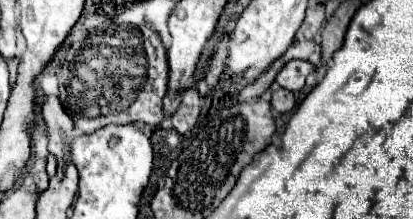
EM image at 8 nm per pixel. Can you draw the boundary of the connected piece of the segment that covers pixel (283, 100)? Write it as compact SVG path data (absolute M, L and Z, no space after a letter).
M278 89L272 95L272 109L276 113L288 113L288 111L294 109L294 105L296 105L296 97L286 89Z

